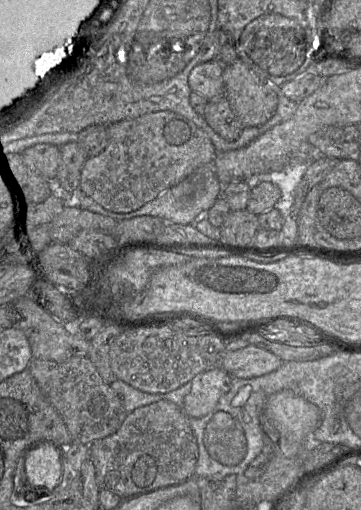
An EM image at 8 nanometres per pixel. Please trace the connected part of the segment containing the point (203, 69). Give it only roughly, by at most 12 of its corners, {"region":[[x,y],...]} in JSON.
{"region":[[218,59],[196,65],[192,92],[207,100],[224,96]]}

